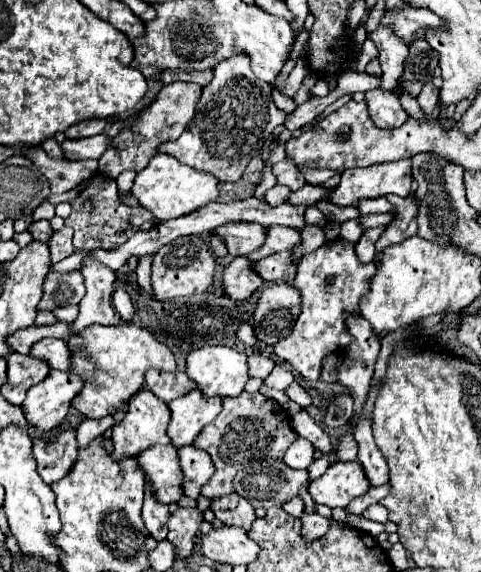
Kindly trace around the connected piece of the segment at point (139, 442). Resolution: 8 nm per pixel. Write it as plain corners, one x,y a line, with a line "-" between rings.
141,388
133,402
129,402
129,408
127,408
127,414
121,422
117,422
113,426
113,452
111,456
113,458
135,458
141,450
149,448
149,446
155,446
155,444
171,444
171,440
167,438
165,430
167,430
167,424
169,424
169,408
165,402
161,402
153,392
149,392
147,388

